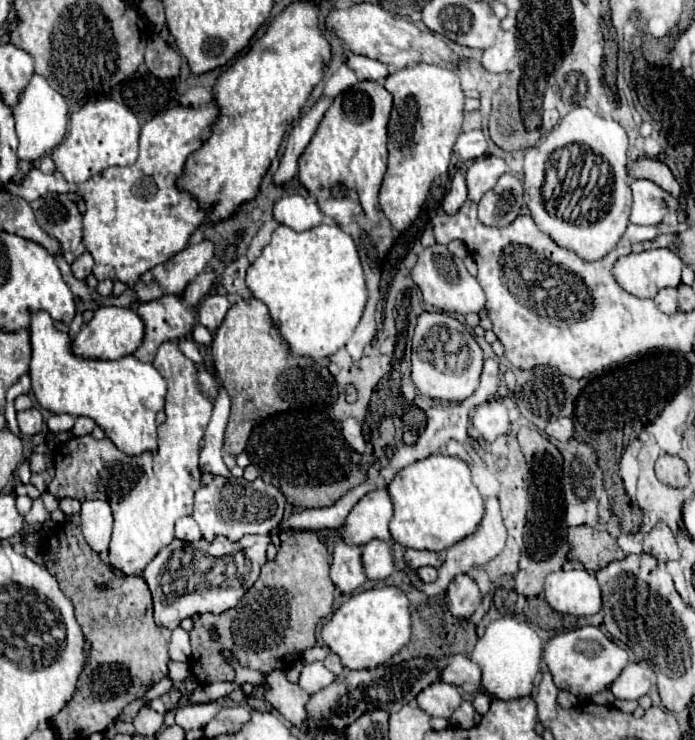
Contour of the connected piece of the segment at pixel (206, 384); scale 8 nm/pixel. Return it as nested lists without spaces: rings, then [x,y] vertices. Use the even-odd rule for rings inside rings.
[[[197,365],[197,369],[199,369],[199,385],[201,385],[201,391],[215,399],[217,397],[217,379],[211,373],[207,373],[205,369],[201,369],[199,365]]]

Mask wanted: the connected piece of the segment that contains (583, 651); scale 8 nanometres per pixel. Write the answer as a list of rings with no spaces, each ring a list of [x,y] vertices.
[[[581,627],[555,635],[543,651],[543,661],[547,663],[559,689],[565,689],[577,697],[589,697],[607,689],[619,677],[619,673],[627,665],[627,653],[611,639],[607,639],[597,627]]]

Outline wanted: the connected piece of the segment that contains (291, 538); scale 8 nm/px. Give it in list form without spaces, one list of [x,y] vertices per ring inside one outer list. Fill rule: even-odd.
[[[281,531],[279,539],[281,539],[281,545],[279,545],[275,561],[263,565],[261,575],[255,581],[253,589],[243,595],[241,607],[229,609],[219,615],[205,613],[205,615],[199,615],[199,619],[195,621],[195,627],[191,629],[193,655],[189,663],[191,663],[193,675],[197,677],[201,685],[235,679],[233,669],[221,669],[221,655],[219,655],[221,647],[233,649],[235,657],[239,659],[243,667],[259,669],[263,673],[269,673],[273,669],[283,669],[283,671],[289,669],[289,665],[283,665],[283,663],[291,663],[299,659],[305,649],[311,649],[315,645],[315,627],[319,625],[323,617],[327,617],[327,613],[333,613],[335,585],[329,579],[329,567],[331,567],[329,553],[327,553],[327,547],[321,543],[319,535],[315,531]],[[211,627],[217,629],[217,635],[219,635],[217,639],[211,637]]]

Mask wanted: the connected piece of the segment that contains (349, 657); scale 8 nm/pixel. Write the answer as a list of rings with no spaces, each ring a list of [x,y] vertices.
[[[384,580],[351,599],[347,599],[333,613],[331,621],[323,625],[321,637],[325,645],[339,655],[341,665],[347,669],[371,669],[377,665],[397,665],[403,661],[429,655],[413,655],[409,651],[413,625],[409,617],[407,595],[397,585],[385,584]]]

